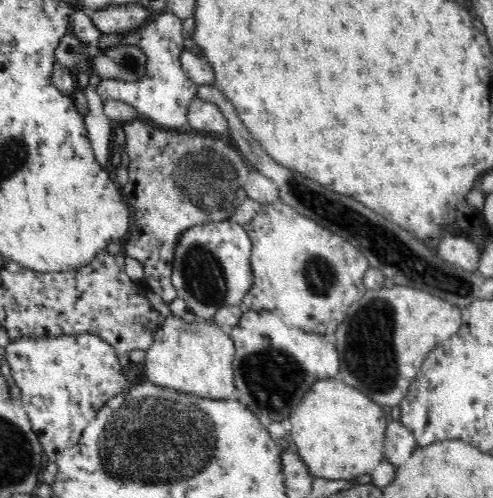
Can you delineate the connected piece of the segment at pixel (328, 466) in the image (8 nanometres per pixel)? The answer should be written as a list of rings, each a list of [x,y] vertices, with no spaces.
[[[320,380],[312,384],[308,396],[304,396],[300,406],[290,412],[288,419],[292,424],[290,436],[296,445],[295,452],[313,477],[366,480],[368,474],[382,462],[386,416],[364,392],[344,382]]]

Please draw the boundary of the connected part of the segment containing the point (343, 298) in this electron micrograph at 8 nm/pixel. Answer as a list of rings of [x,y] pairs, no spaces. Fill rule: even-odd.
[[[282,200],[264,204],[262,210],[243,228],[251,239],[250,269],[254,273],[252,288],[242,300],[245,310],[268,310],[283,319],[288,325],[304,332],[326,336],[334,342],[334,332],[340,322],[346,318],[346,310],[364,296],[364,272],[369,262],[350,242],[332,234],[315,220],[300,214]]]

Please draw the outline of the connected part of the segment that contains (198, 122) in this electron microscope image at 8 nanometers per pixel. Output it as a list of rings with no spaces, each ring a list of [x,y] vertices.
[[[199,97],[192,100],[187,119],[194,132],[209,131],[219,136],[229,129],[228,119],[223,116],[220,108]]]

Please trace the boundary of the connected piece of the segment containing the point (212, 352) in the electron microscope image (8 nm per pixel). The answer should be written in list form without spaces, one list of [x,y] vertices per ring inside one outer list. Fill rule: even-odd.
[[[168,315],[160,322],[152,346],[147,348],[144,372],[146,380],[156,386],[172,388],[210,400],[236,397],[233,378],[235,344],[212,319],[186,323],[184,319]]]

